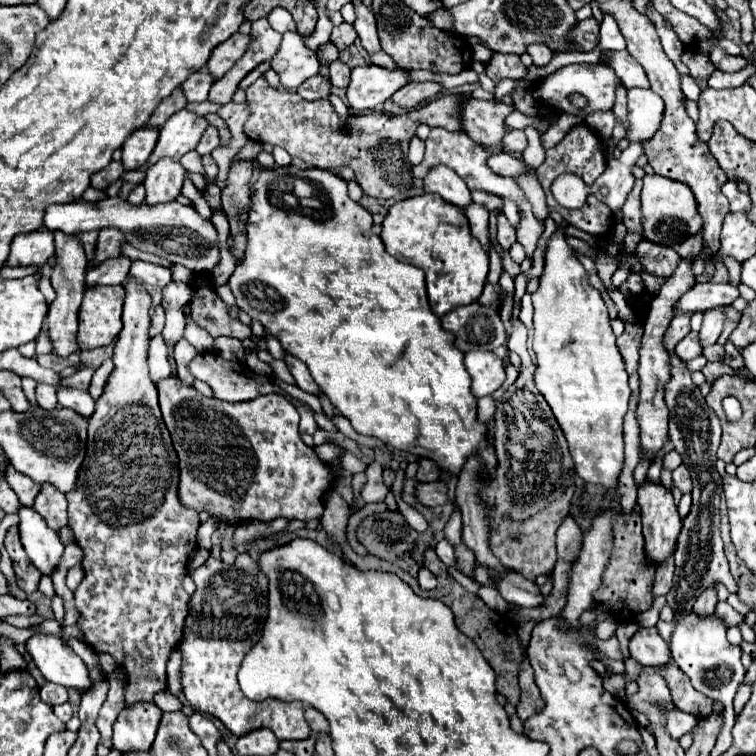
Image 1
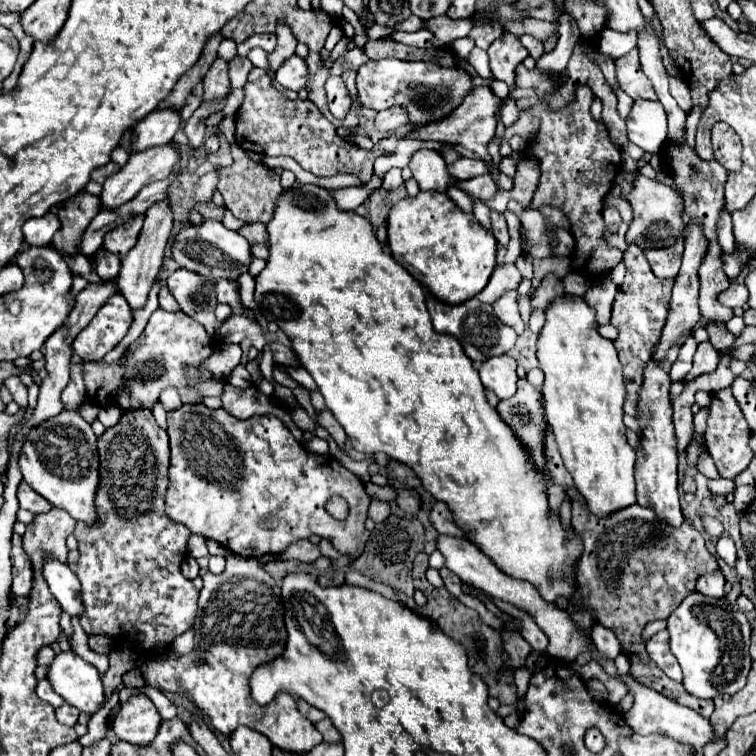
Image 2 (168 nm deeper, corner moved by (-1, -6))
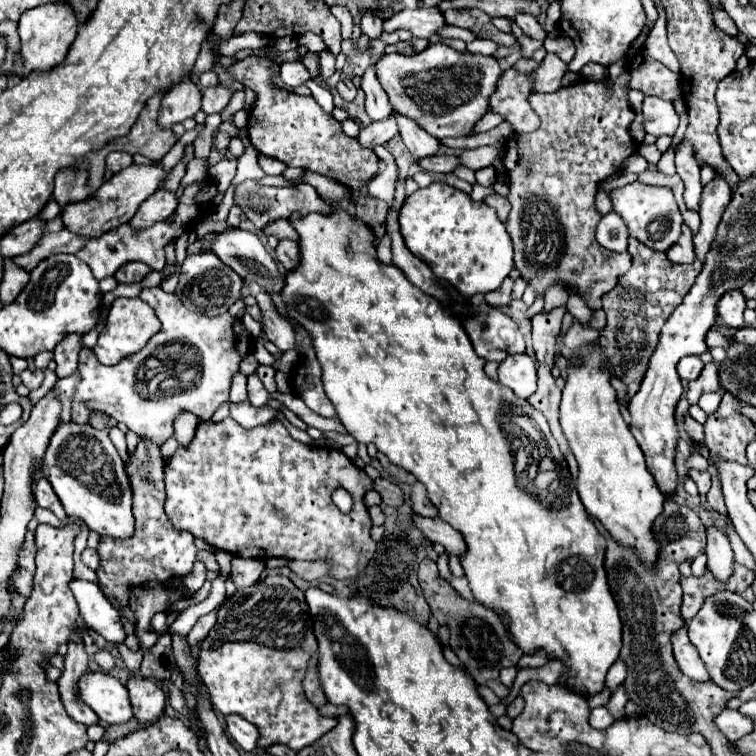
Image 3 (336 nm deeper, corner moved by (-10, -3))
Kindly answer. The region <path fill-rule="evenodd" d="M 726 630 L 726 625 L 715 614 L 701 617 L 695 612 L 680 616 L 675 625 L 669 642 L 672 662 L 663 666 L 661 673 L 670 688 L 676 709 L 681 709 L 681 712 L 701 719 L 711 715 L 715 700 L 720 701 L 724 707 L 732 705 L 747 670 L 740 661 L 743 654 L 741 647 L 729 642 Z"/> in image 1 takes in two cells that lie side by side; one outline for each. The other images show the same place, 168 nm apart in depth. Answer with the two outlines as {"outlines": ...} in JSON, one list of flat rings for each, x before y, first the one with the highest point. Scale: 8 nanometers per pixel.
{"outlines":[[[695,612,687,613,680,616,669,642,672,662,686,674,695,690,702,692,702,695,708,696,712,701,720,701,724,707,732,705,747,672,740,661,743,651,740,646,729,642,726,630,726,625,715,614,701,617]],[[669,662,663,666,661,673,670,688,671,699,676,709,681,709,681,712,692,714,699,719,711,715,712,699,695,690,686,674,683,674,675,663]]]}

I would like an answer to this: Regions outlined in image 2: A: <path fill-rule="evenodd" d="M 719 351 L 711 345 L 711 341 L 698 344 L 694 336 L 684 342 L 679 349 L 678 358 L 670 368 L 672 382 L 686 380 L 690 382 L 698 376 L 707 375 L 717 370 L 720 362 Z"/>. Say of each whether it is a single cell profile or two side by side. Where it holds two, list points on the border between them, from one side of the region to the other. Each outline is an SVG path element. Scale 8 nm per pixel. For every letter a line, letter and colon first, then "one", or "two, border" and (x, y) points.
A: two, border (698, 344), (692, 357), (691, 368), (684, 376), (684, 379)

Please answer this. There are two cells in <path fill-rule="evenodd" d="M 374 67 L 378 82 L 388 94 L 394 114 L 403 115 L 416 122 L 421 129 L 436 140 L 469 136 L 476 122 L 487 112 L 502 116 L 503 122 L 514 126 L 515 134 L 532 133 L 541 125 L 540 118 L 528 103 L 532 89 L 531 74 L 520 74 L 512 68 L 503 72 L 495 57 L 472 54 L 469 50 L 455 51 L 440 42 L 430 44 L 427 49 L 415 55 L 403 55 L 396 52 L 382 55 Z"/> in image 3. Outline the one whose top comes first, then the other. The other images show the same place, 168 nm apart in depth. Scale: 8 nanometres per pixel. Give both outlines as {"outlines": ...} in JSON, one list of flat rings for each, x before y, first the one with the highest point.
{"outlines":[[[442,42,415,55,382,55,374,67,394,114,416,122,436,140,471,134,476,122,489,112,489,96,503,72,495,57,455,51]],[[512,68,505,70,489,96,489,112,497,113,503,122,512,124,515,134,536,131,541,120,528,103,531,89,531,74,520,74]]]}

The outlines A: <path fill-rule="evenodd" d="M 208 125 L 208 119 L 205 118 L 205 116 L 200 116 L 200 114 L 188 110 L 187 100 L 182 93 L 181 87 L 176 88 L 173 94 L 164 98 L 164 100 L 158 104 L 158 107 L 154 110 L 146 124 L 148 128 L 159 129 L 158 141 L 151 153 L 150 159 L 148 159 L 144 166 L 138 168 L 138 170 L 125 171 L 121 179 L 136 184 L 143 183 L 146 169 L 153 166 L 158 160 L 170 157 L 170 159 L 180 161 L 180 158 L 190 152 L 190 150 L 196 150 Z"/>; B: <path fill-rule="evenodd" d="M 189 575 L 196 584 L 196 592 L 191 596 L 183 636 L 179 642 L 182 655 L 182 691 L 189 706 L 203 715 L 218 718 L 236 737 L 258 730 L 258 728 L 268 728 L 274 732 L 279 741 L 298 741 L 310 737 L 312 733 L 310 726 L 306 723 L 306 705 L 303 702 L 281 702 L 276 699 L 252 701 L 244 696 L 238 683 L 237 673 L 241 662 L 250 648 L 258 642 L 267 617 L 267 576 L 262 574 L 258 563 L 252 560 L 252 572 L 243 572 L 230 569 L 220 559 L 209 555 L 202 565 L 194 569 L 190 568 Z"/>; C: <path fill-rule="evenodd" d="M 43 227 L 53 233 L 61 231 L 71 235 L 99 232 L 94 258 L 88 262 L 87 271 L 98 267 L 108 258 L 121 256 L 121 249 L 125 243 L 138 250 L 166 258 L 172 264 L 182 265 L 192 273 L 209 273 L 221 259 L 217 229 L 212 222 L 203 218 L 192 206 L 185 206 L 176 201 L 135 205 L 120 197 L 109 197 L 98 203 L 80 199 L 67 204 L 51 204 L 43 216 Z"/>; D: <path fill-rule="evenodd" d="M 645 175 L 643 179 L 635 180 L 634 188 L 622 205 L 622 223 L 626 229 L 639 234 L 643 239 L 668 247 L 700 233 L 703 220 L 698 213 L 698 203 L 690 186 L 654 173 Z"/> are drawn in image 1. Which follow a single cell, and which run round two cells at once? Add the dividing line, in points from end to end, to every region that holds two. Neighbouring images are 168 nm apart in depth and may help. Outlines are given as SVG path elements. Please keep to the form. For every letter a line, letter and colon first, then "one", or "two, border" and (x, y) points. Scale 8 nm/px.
A: two, border (186, 107), (174, 112), (159, 129)
B: one
C: two, border (99, 232), (106, 227), (115, 227), (124, 236), (125, 242)
D: two, border (643, 179), (640, 190), (640, 208), (642, 235), (645, 238)

